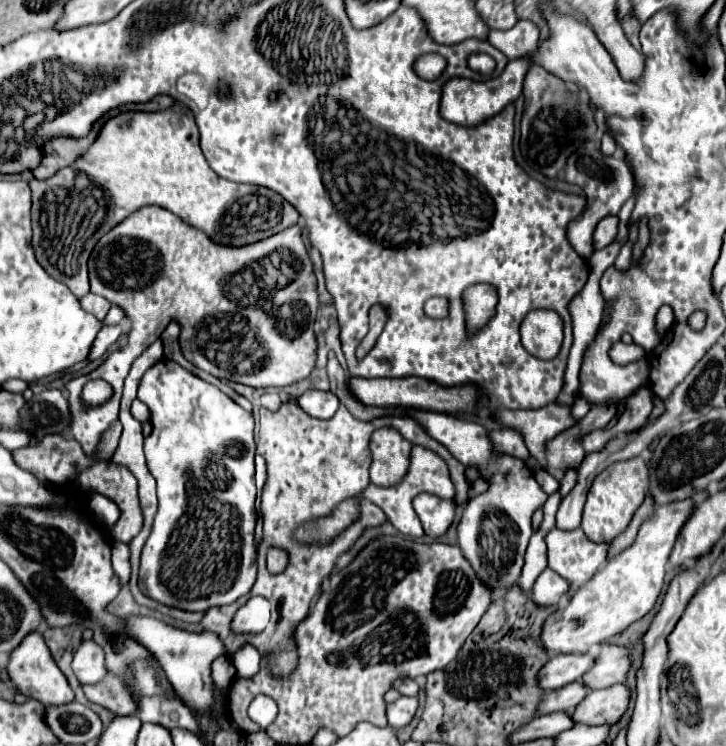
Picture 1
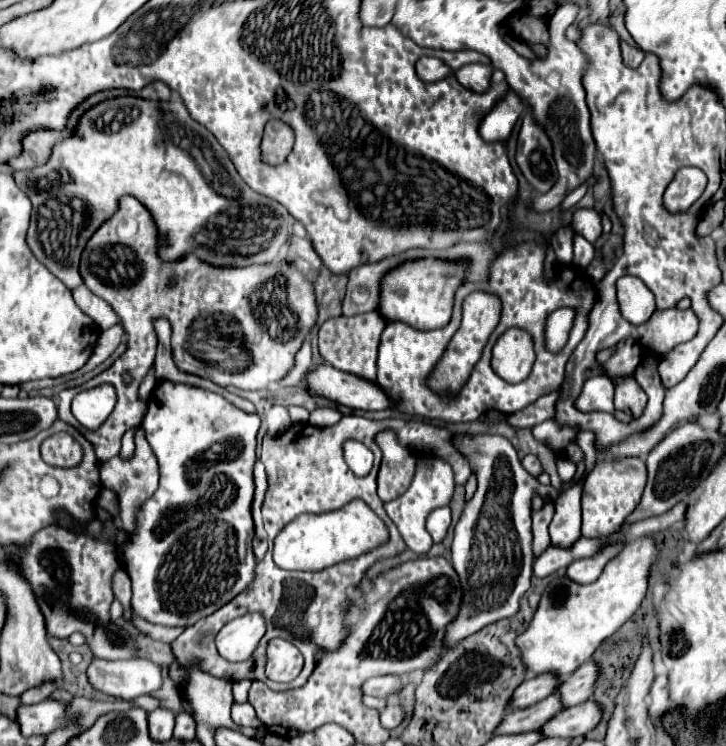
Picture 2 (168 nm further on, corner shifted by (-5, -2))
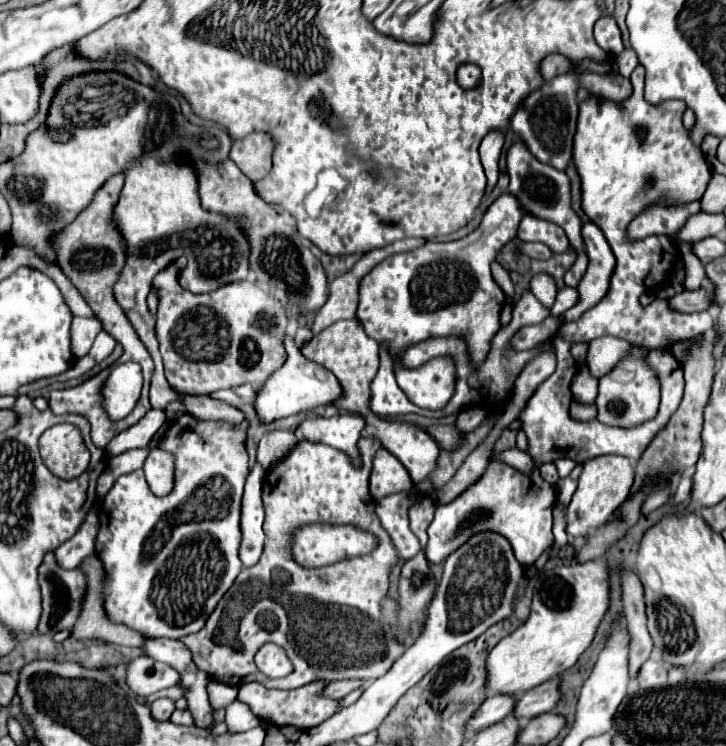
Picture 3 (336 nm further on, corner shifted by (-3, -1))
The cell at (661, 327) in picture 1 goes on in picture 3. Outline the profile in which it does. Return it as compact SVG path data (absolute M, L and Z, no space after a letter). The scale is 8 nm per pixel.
M682 243L679 249L685 264L686 276L683 284L685 290L692 291L702 287L703 282L707 283L707 277L701 261L692 253L692 245Z

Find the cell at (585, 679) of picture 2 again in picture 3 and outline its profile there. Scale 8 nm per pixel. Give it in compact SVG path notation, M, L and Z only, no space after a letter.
M555 678L555 680L543 682L541 686L535 686L533 690L527 690L525 694L517 694L517 704L513 714L519 716L521 720L529 720L537 714L551 712L561 698L559 686L561 686L561 680Z

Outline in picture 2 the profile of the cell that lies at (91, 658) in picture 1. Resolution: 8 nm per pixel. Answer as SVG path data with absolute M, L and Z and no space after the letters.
M93 659L87 669L87 677L93 687L119 699L135 699L139 695L151 695L161 689L161 667L151 659Z

